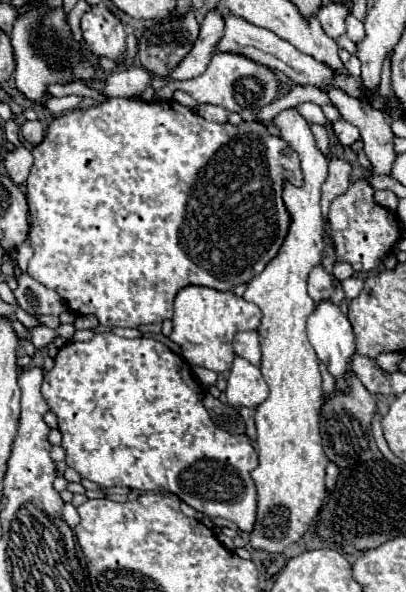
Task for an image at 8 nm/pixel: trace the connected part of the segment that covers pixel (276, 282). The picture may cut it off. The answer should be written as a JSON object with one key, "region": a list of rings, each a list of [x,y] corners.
{"region":[[[286,109],[280,115],[276,115],[274,123],[280,129],[280,137],[284,141],[288,141],[288,145],[300,155],[304,185],[300,189],[294,185],[284,185],[284,201],[286,201],[286,207],[290,209],[290,217],[292,217],[290,233],[288,233],[278,257],[275,257],[270,265],[266,265],[266,269],[260,275],[256,275],[248,283],[248,287],[244,291],[244,299],[256,303],[262,311],[262,321],[260,321],[260,329],[258,329],[260,347],[262,347],[260,369],[262,369],[262,375],[270,389],[268,399],[256,407],[256,417],[254,417],[256,431],[258,431],[256,445],[258,445],[260,463],[250,473],[256,483],[256,491],[258,491],[258,515],[256,515],[254,529],[250,533],[250,545],[254,549],[282,553],[288,545],[300,541],[302,535],[312,527],[312,523],[324,503],[324,497],[326,497],[324,469],[328,465],[328,459],[322,451],[322,437],[320,437],[320,423],[318,423],[318,413],[320,413],[324,393],[322,393],[322,377],[318,371],[318,357],[306,337],[306,319],[314,311],[316,303],[306,293],[306,277],[312,267],[320,265],[322,251],[324,251],[320,187],[328,177],[328,161],[316,147],[308,121],[304,117],[300,117],[294,109]]]}

